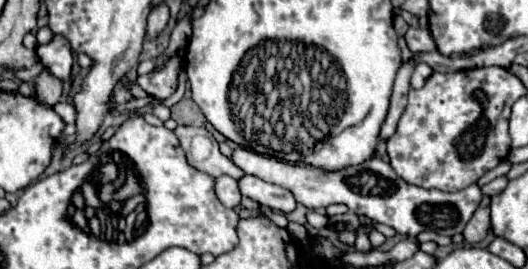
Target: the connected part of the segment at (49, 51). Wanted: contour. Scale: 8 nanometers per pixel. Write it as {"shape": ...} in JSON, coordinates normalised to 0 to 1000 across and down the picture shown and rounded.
{"shape":[[[102,134],[95,164],[72,171],[68,178],[76,230],[87,238],[87,253],[114,297],[129,297],[133,290],[133,260],[140,238],[140,201],[133,178],[133,156],[117,134]]]}

